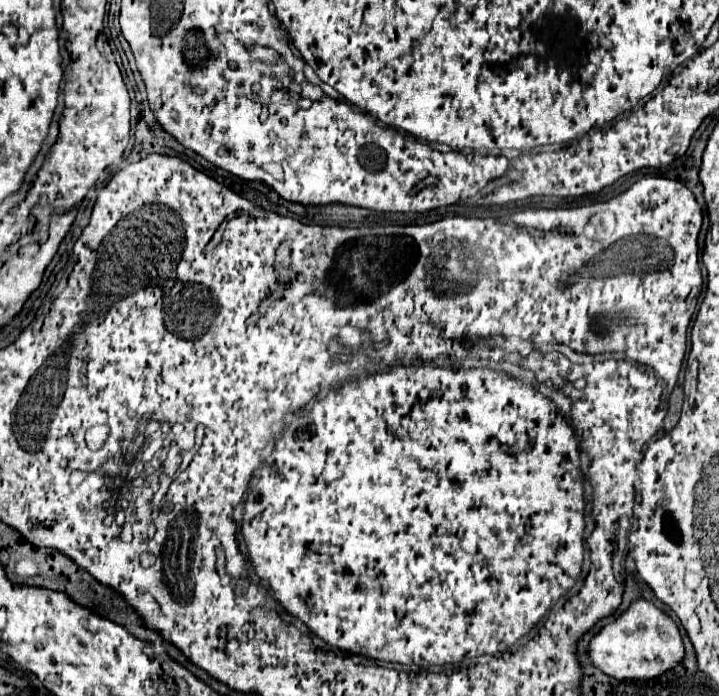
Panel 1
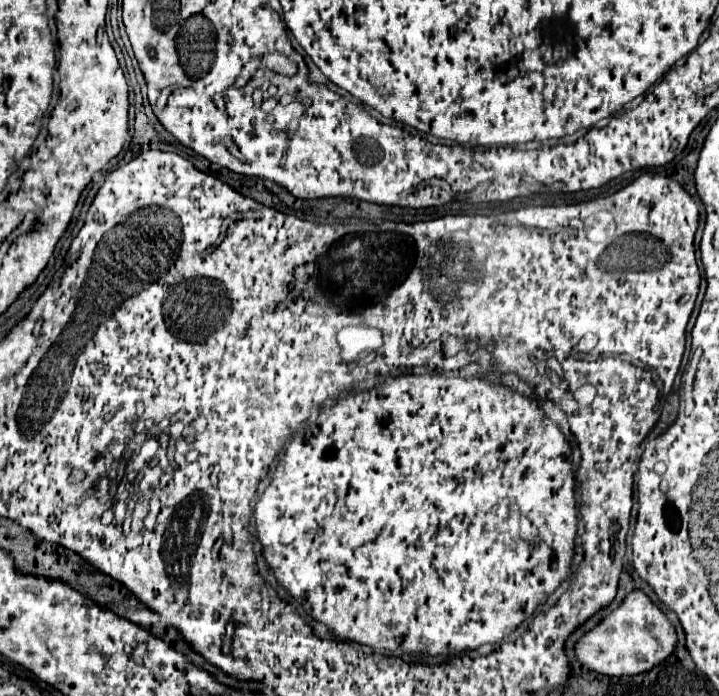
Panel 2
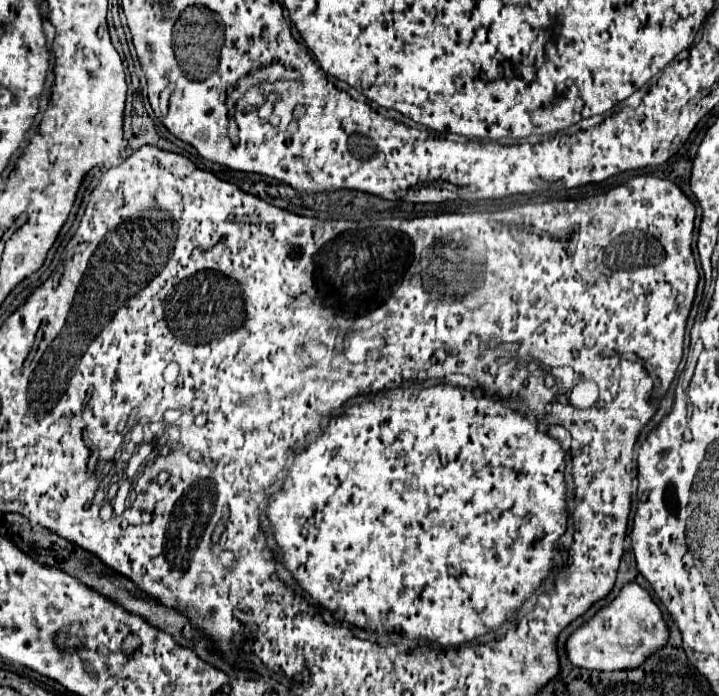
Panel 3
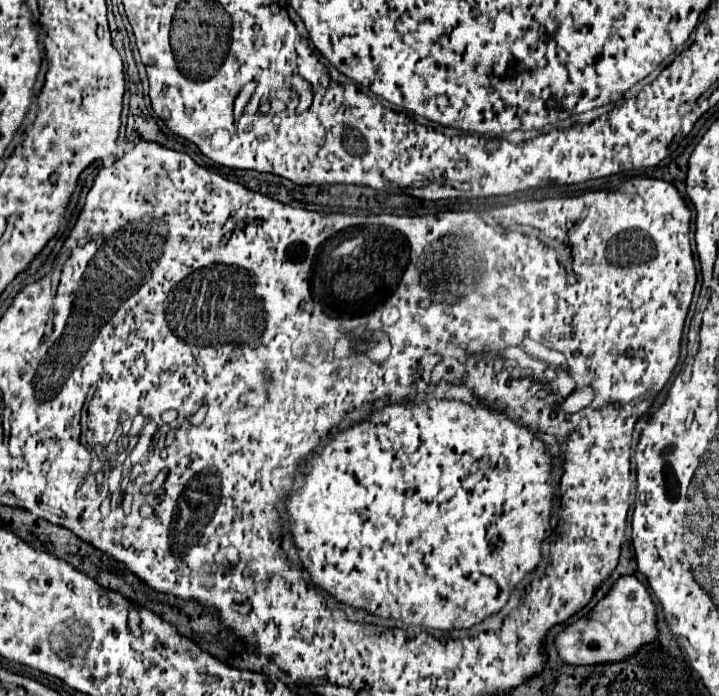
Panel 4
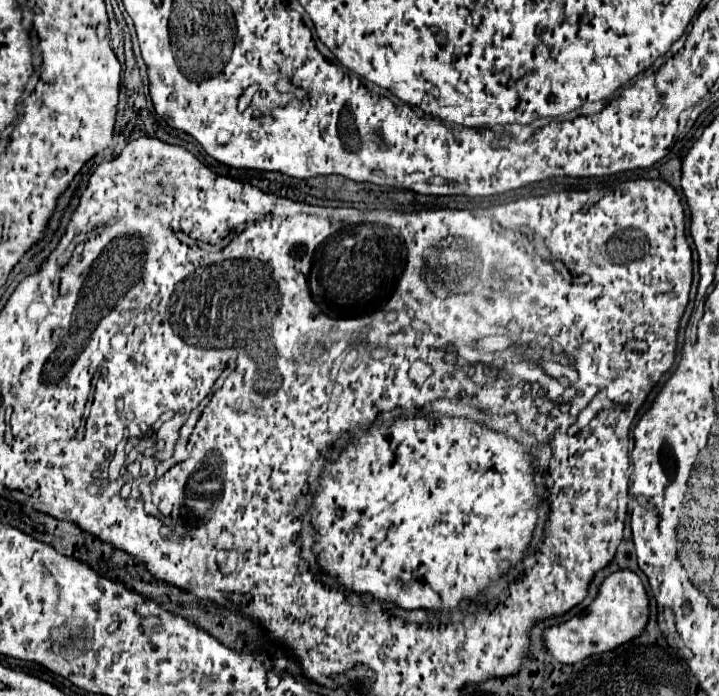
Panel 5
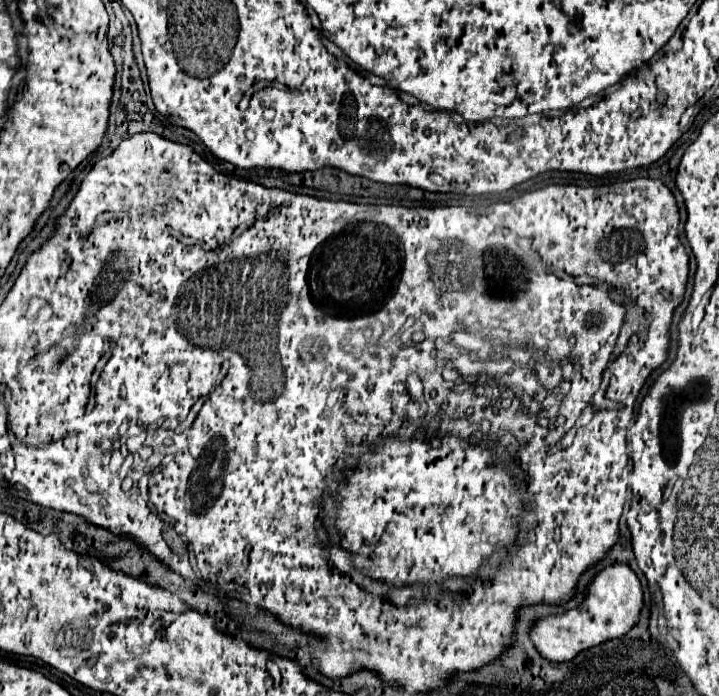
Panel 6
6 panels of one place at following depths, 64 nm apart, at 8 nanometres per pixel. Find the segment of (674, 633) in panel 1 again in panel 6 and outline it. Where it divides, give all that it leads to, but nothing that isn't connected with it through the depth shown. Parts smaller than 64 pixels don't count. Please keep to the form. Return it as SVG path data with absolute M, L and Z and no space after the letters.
M614 562L600 570L586 588L586 598L578 608L566 610L562 614L550 614L532 622L530 638L536 650L554 662L572 660L578 652L592 648L604 640L624 636L638 620L642 610L642 588L638 576L628 564Z

